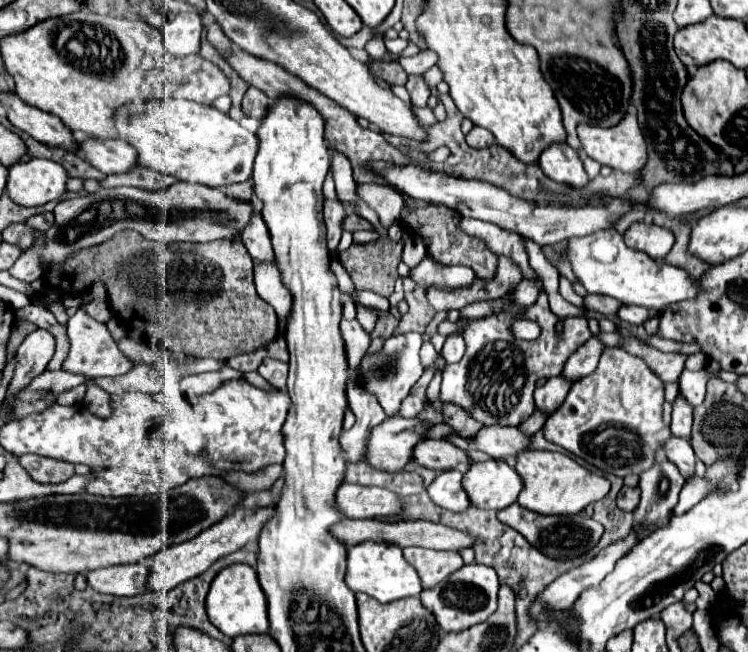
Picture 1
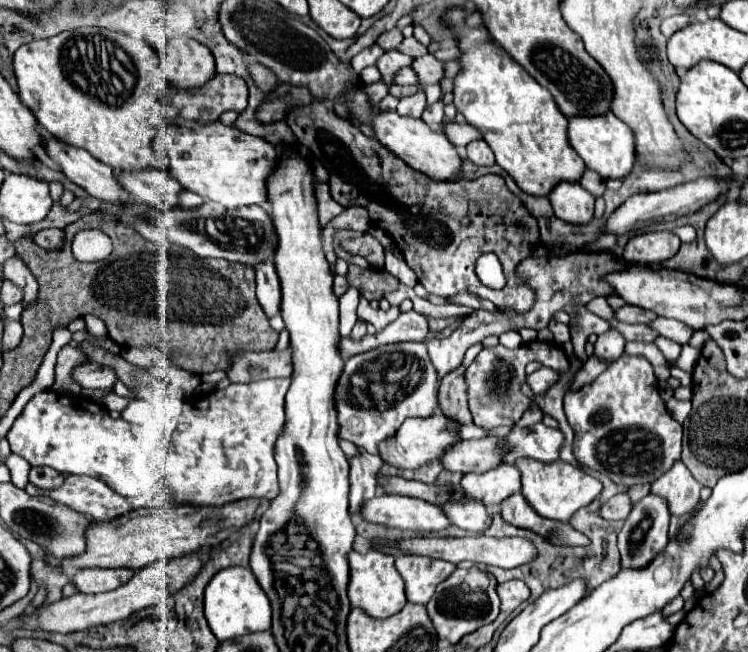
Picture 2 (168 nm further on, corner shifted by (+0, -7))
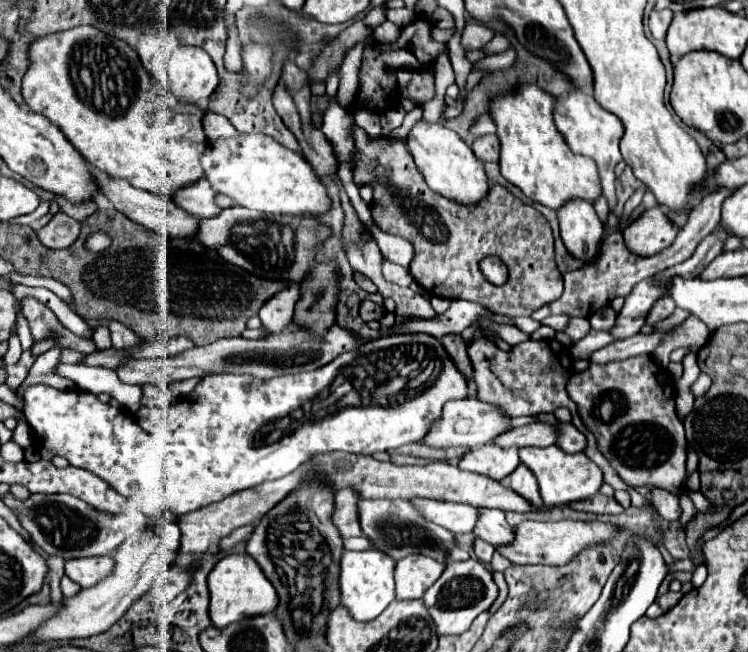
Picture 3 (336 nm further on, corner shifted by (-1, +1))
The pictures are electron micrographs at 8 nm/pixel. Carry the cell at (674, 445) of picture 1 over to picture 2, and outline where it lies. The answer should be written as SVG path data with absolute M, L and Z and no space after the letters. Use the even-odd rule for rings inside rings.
M675 462L667 474L663 474L659 480L651 484L649 494L655 494L667 500L671 516L683 516L695 508L699 500L699 490L701 490L701 484L693 480L685 464Z

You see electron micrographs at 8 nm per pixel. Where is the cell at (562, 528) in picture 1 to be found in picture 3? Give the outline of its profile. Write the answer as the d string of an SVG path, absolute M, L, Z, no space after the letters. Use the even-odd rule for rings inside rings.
M520 464L506 480L502 480L502 484L510 490L514 490L516 494L520 494L524 500L528 500L534 508L542 510L542 500L538 496L538 484L534 480L534 474L524 466Z

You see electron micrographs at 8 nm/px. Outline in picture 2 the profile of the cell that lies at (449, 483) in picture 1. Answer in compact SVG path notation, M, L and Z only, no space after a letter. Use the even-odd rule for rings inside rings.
M463 500L463 502L447 502L445 506L441 506L447 514L447 518L469 532L485 532L485 528L489 528L491 524L491 516L487 512L487 508L477 502L477 500Z

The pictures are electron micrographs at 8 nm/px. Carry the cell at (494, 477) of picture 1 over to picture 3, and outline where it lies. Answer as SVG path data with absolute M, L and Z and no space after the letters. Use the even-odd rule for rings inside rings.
M492 444L472 450L458 464L458 468L462 468L462 470L482 474L482 476L488 476L498 482L504 480L506 476L510 476L518 466L520 466L520 458L518 458L516 448L498 448Z

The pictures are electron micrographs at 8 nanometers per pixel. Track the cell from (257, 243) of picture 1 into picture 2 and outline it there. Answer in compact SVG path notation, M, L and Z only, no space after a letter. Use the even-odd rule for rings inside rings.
M271 262L255 266L257 270L257 300L267 318L281 314L281 280Z

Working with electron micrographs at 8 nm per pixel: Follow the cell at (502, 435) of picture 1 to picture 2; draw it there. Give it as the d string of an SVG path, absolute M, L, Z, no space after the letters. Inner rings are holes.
M535 424L531 428L517 428L507 436L511 450L505 454L503 462L513 464L521 456L531 456L541 462L555 462L563 446L563 432L549 428L545 424Z

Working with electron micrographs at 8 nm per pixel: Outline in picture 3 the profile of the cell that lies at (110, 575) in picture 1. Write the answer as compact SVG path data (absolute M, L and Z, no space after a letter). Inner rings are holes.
M110 556L76 558L76 560L66 562L66 576L70 576L82 588L96 586L112 572L114 572L114 558L110 558Z

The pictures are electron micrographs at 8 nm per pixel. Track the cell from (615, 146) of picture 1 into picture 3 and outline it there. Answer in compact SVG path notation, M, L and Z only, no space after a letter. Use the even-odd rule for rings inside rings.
M570 92L564 98L558 98L556 102L556 110L554 110L554 124L556 128L562 132L564 140L568 142L568 146L572 148L574 154L582 154L588 156L596 162L598 166L598 174L600 174L600 182L602 182L602 192L610 202L610 208L614 206L614 166L622 160L620 154L620 140L624 134L624 126L620 122L618 116L614 116L612 112L608 112L606 108L602 108L592 94L586 92Z

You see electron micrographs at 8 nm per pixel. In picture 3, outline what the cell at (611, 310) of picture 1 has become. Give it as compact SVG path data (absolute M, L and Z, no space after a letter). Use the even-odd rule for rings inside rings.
M662 298L658 302L654 302L652 310L646 316L646 324L656 324L662 318L668 318L674 312L674 302L670 298Z

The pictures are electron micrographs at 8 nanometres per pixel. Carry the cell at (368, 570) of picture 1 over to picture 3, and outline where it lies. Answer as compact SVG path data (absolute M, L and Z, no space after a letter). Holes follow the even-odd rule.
M376 548L362 550L362 552L344 552L342 556L342 572L340 572L340 592L342 592L342 606L350 610L350 614L360 620L368 622L382 614L388 604L396 598L394 590L394 560Z

